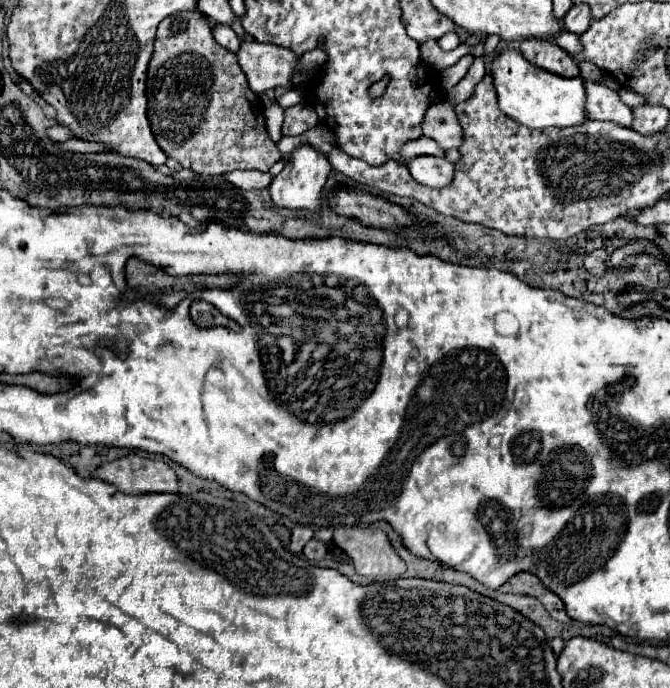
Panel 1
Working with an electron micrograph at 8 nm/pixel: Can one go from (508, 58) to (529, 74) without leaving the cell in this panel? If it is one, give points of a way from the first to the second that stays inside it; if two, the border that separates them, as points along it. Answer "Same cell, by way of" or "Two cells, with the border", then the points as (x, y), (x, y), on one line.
Same cell, by way of (517, 70), (522, 84), (529, 77)

